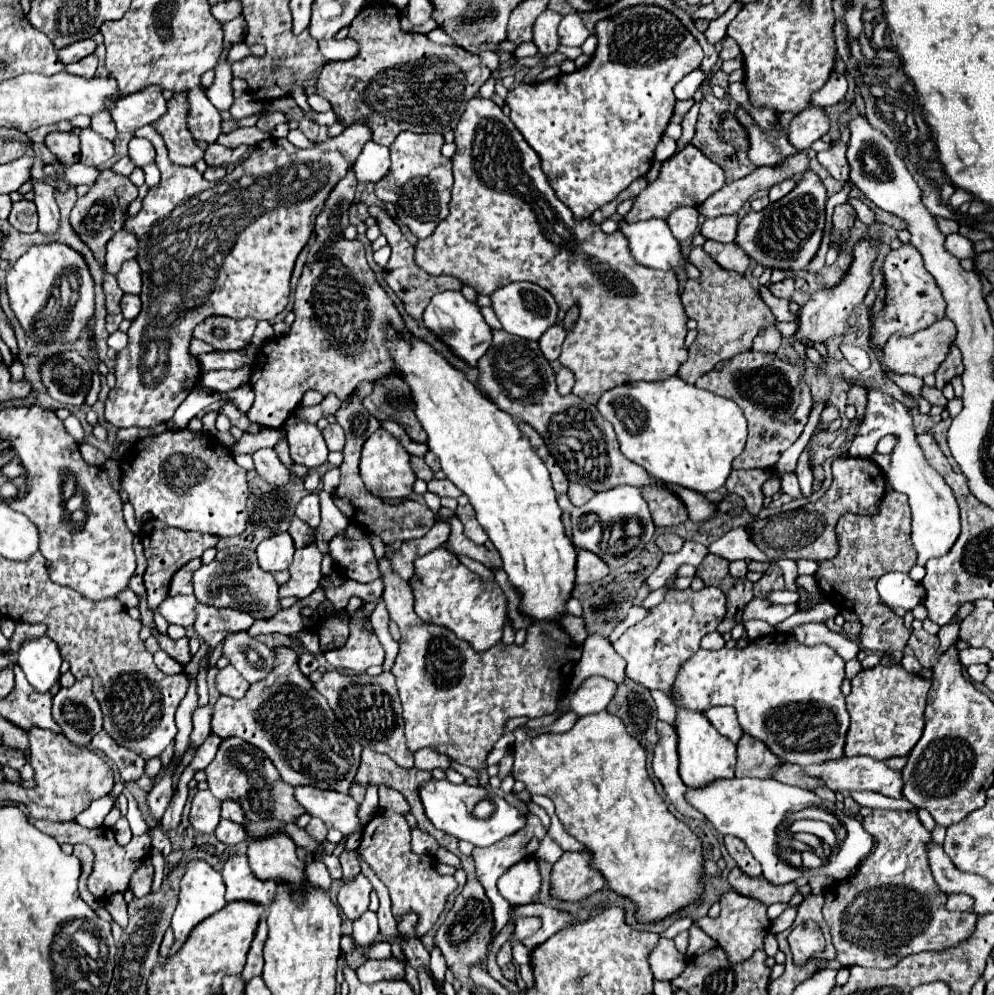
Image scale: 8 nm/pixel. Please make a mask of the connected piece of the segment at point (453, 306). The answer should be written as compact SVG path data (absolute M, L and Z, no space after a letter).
M440 292L436 294L426 312L424 312L424 324L436 332L436 336L446 342L462 360L466 360L470 366L476 366L476 360L480 356L484 356L486 348L492 342L492 334L490 334L490 326L484 322L478 306L470 300L466 300L460 292Z

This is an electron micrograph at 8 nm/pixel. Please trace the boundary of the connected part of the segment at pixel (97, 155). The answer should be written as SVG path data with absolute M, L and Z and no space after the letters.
M90 128L80 132L80 160L88 160L88 166L100 166L114 156L114 146Z

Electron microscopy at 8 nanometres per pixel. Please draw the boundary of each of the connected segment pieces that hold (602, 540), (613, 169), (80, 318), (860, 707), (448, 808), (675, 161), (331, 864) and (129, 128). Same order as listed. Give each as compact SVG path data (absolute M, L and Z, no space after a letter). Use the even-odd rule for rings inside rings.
M620 484L612 490L598 492L584 506L573 506L567 494L559 496L557 501L563 512L570 512L574 546L596 552L610 568L620 568L628 560L632 560L650 542L656 530L650 518L648 504L640 496L638 488L628 484Z
M656 4L630 6L616 16L600 20L594 28L594 36L598 46L586 66L544 82L520 84L506 96L506 104L512 110L510 120L524 140L538 152L550 186L556 196L572 208L576 218L592 216L596 208L614 200L636 178L650 170L656 144L674 114L676 98L672 90L686 74L698 68L704 58L698 40L686 30L686 26L672 12Z
M60 242L30 246L8 270L6 292L20 326L36 342L72 346L94 316L94 280L80 252Z
M900 664L860 670L852 678L852 692L846 696L846 706L850 714L850 728L844 744L846 756L864 754L876 760L908 756L910 748L916 746L922 736L928 690L930 680L908 674Z
M428 780L420 786L420 798L422 798L422 804L424 804L424 810L426 810L426 816L430 818L430 822L450 834L450 836L456 836L458 840L466 840L466 842L472 842L474 846L490 846L506 836L512 836L516 832L520 832L524 826L526 826L526 816L520 814L518 808L514 808L512 804L508 804L504 798L500 796L494 796L490 794L488 790L480 788L480 786L468 786L468 784L452 784L448 780ZM482 800L490 800L492 806L494 806L494 812L490 814L490 818L486 820L480 820L474 816L474 806Z
M692 142L686 144L680 152L676 152L672 158L662 162L658 178L648 184L646 190L642 190L626 214L626 222L640 222L640 220L650 220L650 218L668 218L676 208L682 206L692 206L700 208L706 198L710 198L716 190L724 186L724 170L708 160Z
M322 852L322 860L324 860L324 864L328 866L332 878L342 878L342 866L340 866L340 862L338 862L338 858L336 858L334 854L332 854L332 856L326 856L326 854Z
M148 86L140 92L120 98L110 114L116 122L118 132L134 134L138 128L154 122L164 112L166 112L166 100L162 96L162 88Z

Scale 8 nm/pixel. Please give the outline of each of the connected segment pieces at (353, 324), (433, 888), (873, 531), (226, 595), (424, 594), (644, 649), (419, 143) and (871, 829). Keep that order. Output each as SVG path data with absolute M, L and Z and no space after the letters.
M348 170L346 176L332 188L330 196L324 202L322 212L316 218L316 228L314 228L316 242L308 250L308 258L294 292L292 312L296 320L288 334L278 336L274 338L274 342L262 346L260 360L254 370L254 380L252 377L250 379L255 399L247 414L251 422L256 422L260 426L280 428L288 420L288 416L300 406L300 400L308 390L318 390L322 396L334 394L340 400L344 400L354 392L358 382L362 380L376 382L376 378L388 372L396 372L396 368L392 368L392 360L388 360L388 352L384 352L382 326L384 320L388 320L396 324L396 328L404 330L402 316L398 314L386 290L376 280L376 274L366 260L364 244L358 238L354 240L344 238L344 228L350 226L350 204L354 202L354 192L356 192L356 178L354 172Z
M384 784L378 786L380 796L380 808L378 814L364 826L362 830L362 842L360 852L364 860L374 868L378 878L386 884L390 898L392 898L392 914L396 920L400 920L404 914L416 912L418 924L416 924L416 936L424 936L440 918L440 914L446 908L448 896L458 888L454 876L442 876L436 872L436 858L430 854L416 854L410 848L410 826L406 822L406 814L410 812L408 802L404 796L388 788Z
M888 492L878 504L876 514L844 514L838 520L838 544L840 550L830 560L820 560L814 574L820 594L836 608L852 610L862 622L860 642L868 650L890 654L894 660L904 656L904 646L910 632L904 628L902 618L892 608L876 600L876 580L886 572L908 572L916 564L916 552L910 544L910 504L900 492Z
M224 548L218 550L210 564L204 564L194 572L194 596L208 606L216 608L240 608L254 618L270 618L280 610L278 584L272 574L264 572L256 562L256 552L248 548Z
M436 548L430 554L416 558L414 570L420 576L420 580L410 580L416 598L414 610L424 622L450 628L456 636L470 642L478 652L488 650L502 638L502 626L506 620L506 596L498 584L484 584L452 552L444 548Z
M706 586L702 590L670 590L666 598L650 610L638 624L630 626L616 642L614 650L626 660L626 674L649 690L668 691L680 670L680 664L698 652L700 640L714 632L724 618L724 594L720 588Z
M400 132L390 146L392 166L390 172L374 184L374 194L382 202L390 202L396 208L398 220L410 228L418 238L426 238L434 232L440 220L448 216L448 202L452 190L452 164L442 156L442 134L414 134Z
M874 810L870 816L862 818L864 830L874 838L874 852L862 860L858 874L834 884L824 900L824 920L830 926L832 944L836 948L836 960L840 966L866 966L866 968L890 968L900 958L906 958L922 950L940 950L966 940L976 924L972 912L948 912L944 908L946 894L934 884L932 872L926 858L926 842L930 832L920 824L916 812L898 810Z

